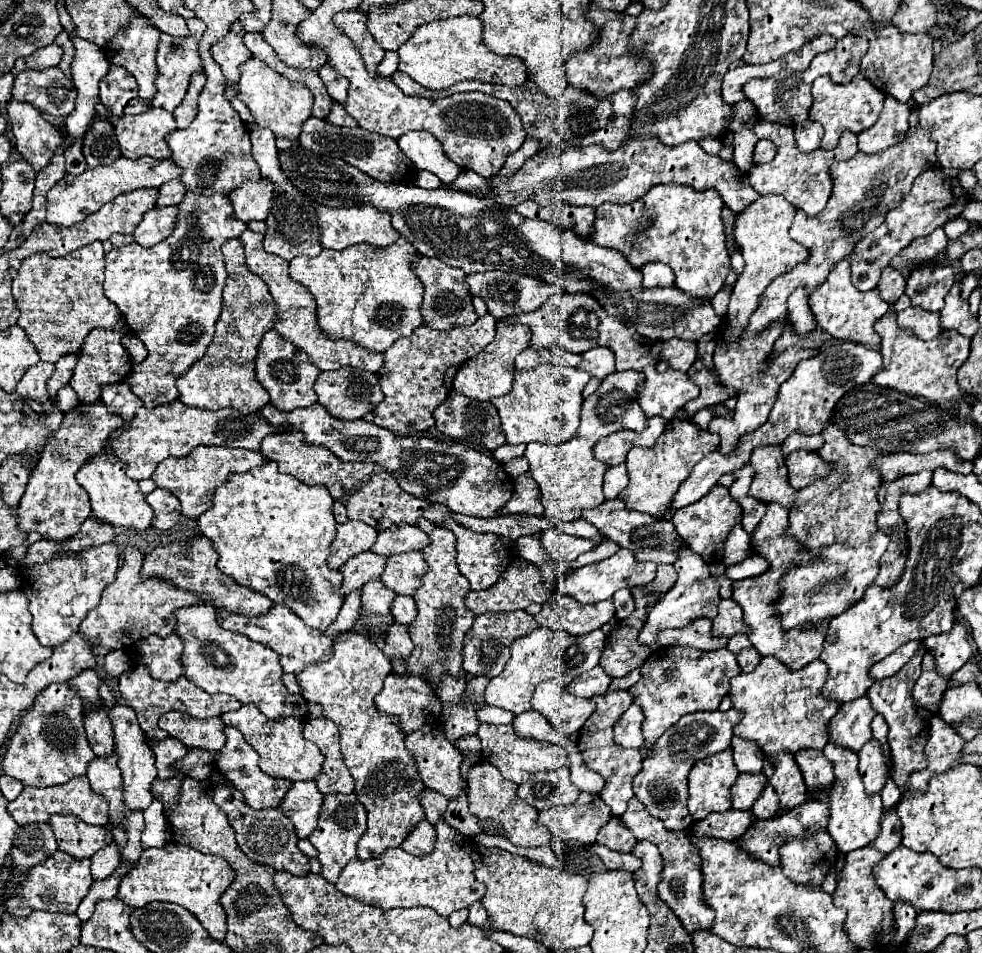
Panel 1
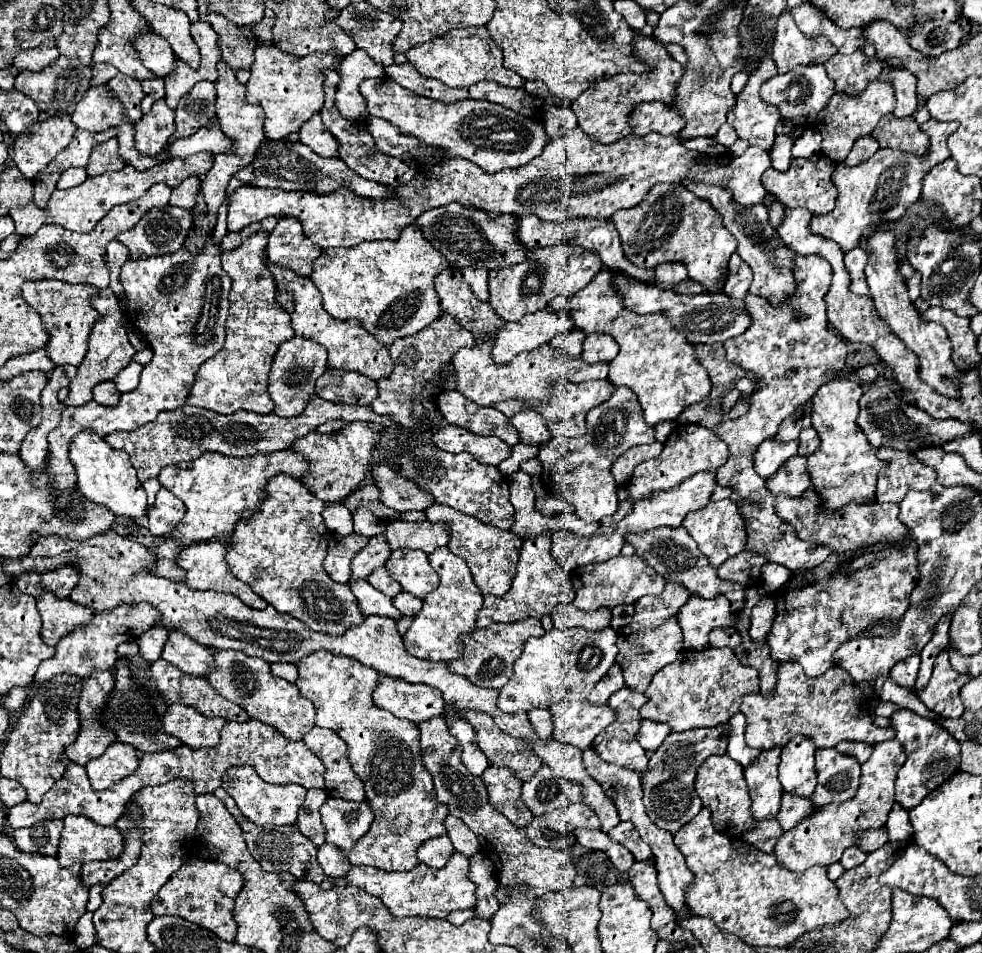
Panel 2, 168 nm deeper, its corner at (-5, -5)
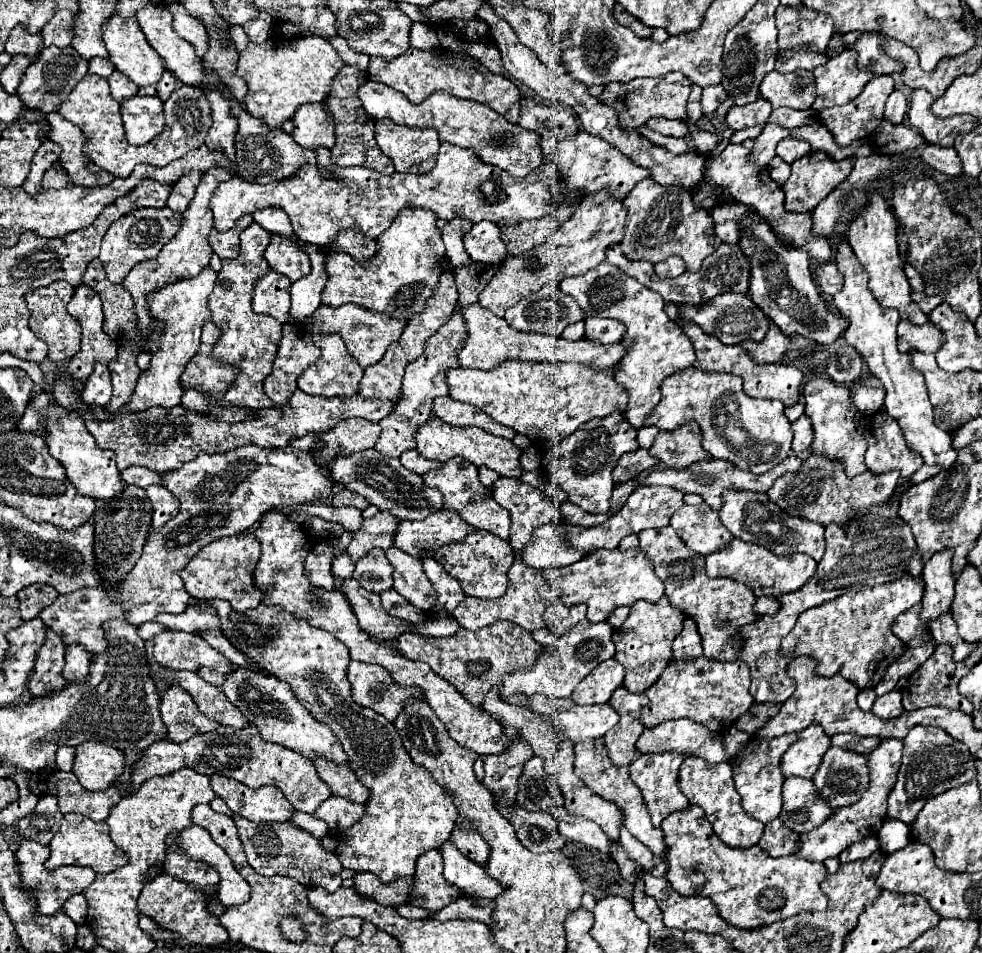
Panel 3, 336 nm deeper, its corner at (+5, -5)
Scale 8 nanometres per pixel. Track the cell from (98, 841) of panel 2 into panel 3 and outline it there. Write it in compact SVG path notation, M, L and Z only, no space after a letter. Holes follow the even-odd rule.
M66 813L60 825L60 831L50 841L50 857L44 863L44 867L56 869L60 865L88 865L96 873L110 873L116 871L126 863L126 855L120 847L114 845L114 841L108 835L108 825L104 821L94 823L92 819L78 815L78 813Z

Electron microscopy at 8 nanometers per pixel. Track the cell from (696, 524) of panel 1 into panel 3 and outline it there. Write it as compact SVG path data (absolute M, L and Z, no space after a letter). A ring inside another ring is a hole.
M706 503L690 507L680 507L670 525L678 533L678 537L698 555L710 555L712 551L722 551L726 543L734 539L734 535L720 523L718 511L708 507Z

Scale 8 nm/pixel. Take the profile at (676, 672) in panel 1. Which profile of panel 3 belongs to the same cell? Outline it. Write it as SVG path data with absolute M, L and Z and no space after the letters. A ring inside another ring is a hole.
M698 657L692 661L670 661L660 675L660 679L644 691L650 699L640 711L640 723L644 727L654 727L668 719L692 719L702 723L710 731L724 731L740 715L752 707L754 699L750 695L750 671L742 661L714 661Z

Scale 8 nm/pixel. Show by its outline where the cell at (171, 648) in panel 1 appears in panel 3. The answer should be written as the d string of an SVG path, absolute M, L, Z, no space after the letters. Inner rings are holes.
M162 631L154 637L154 659L168 669L186 669L198 673L204 681L220 687L224 683L224 675L234 669L234 665L220 655L214 647L210 647L202 637L186 633L186 631Z

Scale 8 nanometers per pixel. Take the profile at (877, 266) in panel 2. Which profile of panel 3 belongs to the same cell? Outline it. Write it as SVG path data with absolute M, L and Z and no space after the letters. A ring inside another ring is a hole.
M874 191L870 195L868 205L862 209L862 213L850 223L848 227L848 243L854 249L854 255L860 259L862 267L866 269L870 281L868 281L868 289L872 291L874 299L884 305L884 307L892 307L896 311L900 311L902 319L914 319L916 325L924 325L928 321L928 317L918 309L918 305L910 299L910 285L908 279L904 275L902 269L902 259L898 253L898 243L896 243L896 229L898 223L892 217L892 211L888 211L890 207L886 205L886 201Z

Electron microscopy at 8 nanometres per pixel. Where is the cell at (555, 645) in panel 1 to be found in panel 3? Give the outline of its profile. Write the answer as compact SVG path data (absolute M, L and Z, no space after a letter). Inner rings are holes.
M580 621L576 627L572 627L568 633L558 637L558 641L550 647L544 647L532 667L526 669L516 669L512 673L506 673L502 679L502 691L500 697L508 703L510 697L514 695L536 695L542 693L546 697L562 699L570 697L576 685L590 673L594 671L602 661L614 657L614 643L612 643L612 627L604 623L590 623L590 621Z

